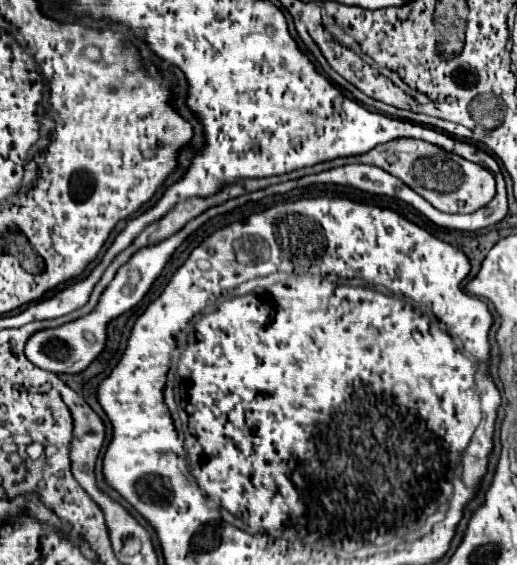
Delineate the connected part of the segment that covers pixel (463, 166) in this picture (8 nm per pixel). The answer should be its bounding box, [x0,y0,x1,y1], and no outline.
[345,138,495,214]

